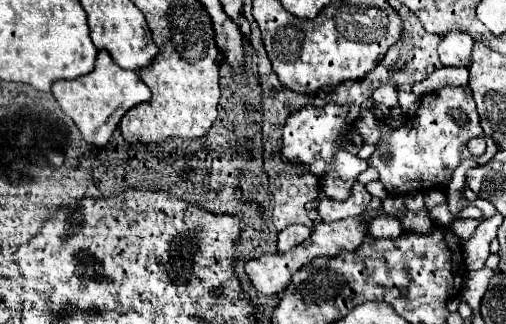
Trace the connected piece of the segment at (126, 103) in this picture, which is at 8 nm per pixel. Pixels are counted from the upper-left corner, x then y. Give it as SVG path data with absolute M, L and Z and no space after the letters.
M98 50L96 66L90 74L72 78L72 80L54 82L52 94L58 100L58 104L62 106L62 110L76 122L84 140L88 140L90 144L96 144L96 146L108 144L114 128L118 126L118 122L126 110L130 110L132 106L146 102L150 98L150 90L140 80L140 76L132 70L120 70L120 66L116 66L112 62L112 58L108 58L108 54L104 54L104 50Z

